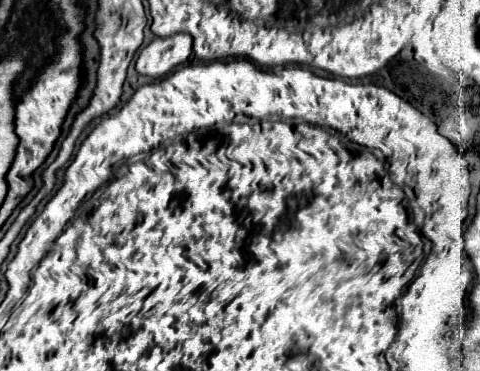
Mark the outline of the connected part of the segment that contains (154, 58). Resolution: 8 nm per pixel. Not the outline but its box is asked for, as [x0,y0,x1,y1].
[137,34,193,78]

